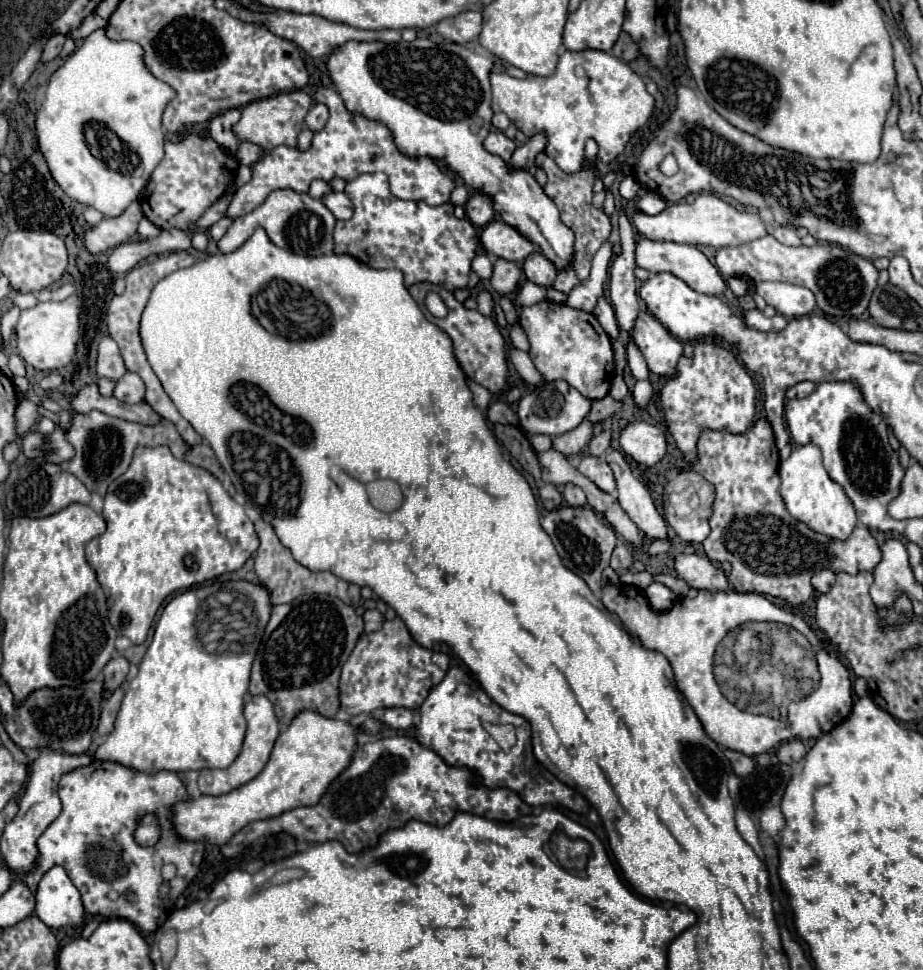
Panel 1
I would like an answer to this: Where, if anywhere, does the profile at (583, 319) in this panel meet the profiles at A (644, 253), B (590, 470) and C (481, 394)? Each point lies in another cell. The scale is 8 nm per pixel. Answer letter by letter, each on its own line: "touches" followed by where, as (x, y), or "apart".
A: apart
B: apart
C: apart

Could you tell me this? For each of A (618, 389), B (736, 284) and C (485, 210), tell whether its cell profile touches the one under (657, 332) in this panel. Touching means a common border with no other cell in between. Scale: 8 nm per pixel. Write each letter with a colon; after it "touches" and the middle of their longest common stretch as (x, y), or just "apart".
A: apart
B: apart
C: apart

